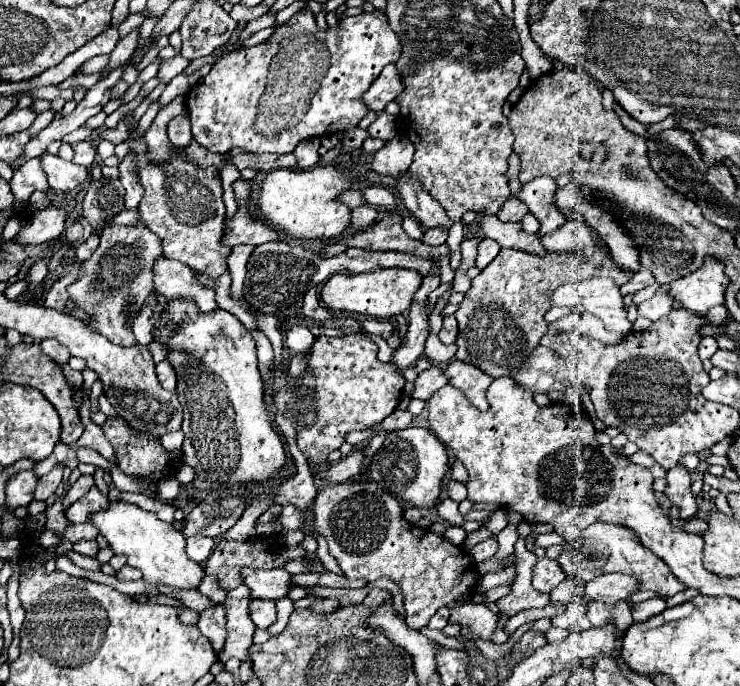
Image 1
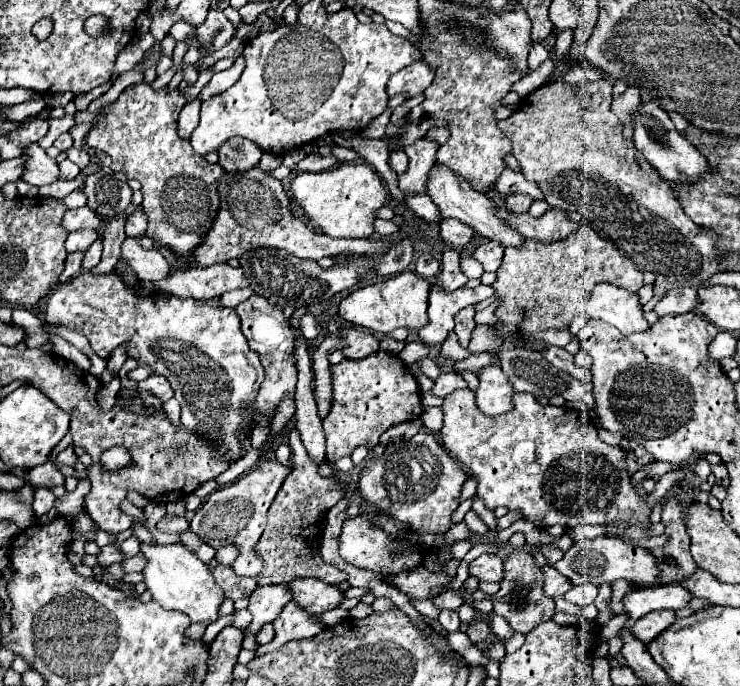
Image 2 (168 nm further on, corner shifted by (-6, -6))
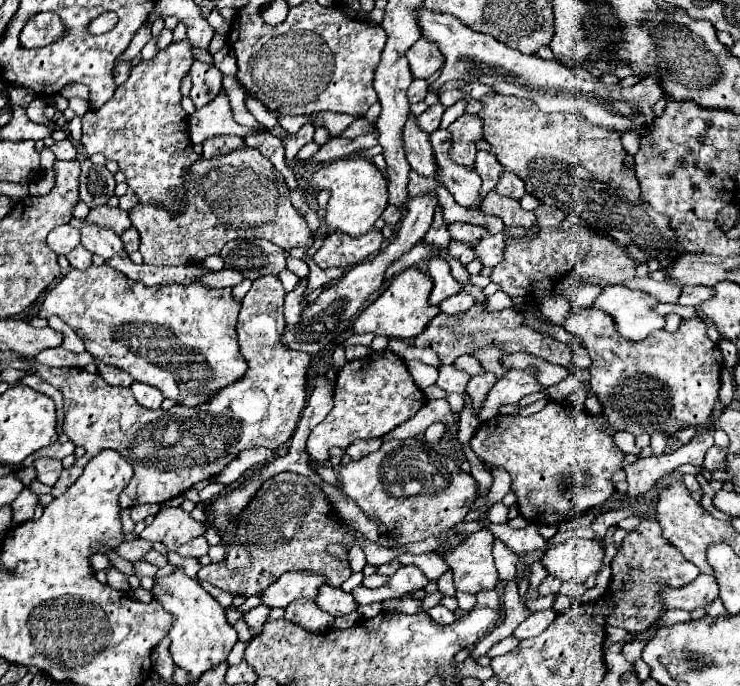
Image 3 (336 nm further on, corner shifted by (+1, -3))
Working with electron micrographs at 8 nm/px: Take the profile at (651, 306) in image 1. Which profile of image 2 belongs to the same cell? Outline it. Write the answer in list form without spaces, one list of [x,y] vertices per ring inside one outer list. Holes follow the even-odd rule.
[[[685,286],[685,288],[675,288],[669,290],[667,296],[655,306],[655,312],[659,316],[667,316],[667,314],[685,314],[695,310],[693,306],[699,304],[699,296],[697,296],[697,288]]]

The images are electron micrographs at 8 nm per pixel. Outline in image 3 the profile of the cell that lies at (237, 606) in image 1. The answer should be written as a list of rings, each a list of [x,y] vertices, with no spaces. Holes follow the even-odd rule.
[[[284,573],[276,583],[266,587],[258,597],[266,607],[286,607],[296,599],[314,599],[318,587],[324,585],[324,577],[316,573]]]

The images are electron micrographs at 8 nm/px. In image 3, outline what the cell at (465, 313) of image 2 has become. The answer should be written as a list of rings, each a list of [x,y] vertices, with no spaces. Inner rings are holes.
[[[462,291],[460,295],[452,295],[452,299],[446,299],[444,303],[440,303],[439,308],[446,315],[460,315],[460,313],[466,313],[468,307],[472,305],[474,305],[474,297]]]

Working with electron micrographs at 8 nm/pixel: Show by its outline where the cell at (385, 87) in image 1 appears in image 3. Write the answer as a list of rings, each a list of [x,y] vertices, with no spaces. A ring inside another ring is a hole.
[[[418,39],[418,43],[406,51],[406,57],[414,79],[428,79],[442,67],[442,55],[436,43],[428,43],[426,39]]]

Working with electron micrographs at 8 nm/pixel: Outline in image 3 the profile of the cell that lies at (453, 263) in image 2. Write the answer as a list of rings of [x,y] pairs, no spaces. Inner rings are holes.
[[[450,241],[450,245],[448,245],[448,255],[454,257],[454,259],[458,259],[464,267],[466,267],[470,261],[476,259],[476,257],[474,257],[474,251],[472,251],[472,245],[466,245],[466,243],[460,243],[460,241]]]

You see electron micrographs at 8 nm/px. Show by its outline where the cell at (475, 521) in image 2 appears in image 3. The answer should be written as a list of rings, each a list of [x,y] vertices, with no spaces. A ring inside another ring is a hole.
[[[480,519],[482,527],[492,531],[494,537],[504,541],[514,553],[528,553],[528,551],[544,551],[546,549],[546,539],[540,535],[538,525],[530,523],[524,529],[512,529],[508,525],[494,525],[486,519]]]

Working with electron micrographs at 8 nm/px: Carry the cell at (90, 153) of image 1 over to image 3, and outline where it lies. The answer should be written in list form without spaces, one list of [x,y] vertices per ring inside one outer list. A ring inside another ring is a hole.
[[[64,139],[64,141],[60,141],[60,143],[54,143],[50,149],[54,151],[54,155],[56,155],[58,159],[64,159],[64,161],[76,159],[76,147],[74,147],[72,141],[68,141],[68,139]]]

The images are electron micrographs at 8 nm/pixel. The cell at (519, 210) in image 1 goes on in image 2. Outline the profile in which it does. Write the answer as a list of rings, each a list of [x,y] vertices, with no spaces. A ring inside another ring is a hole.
[[[511,194],[507,196],[507,208],[511,212],[527,212],[529,206],[531,206],[531,198],[527,198],[525,194]]]

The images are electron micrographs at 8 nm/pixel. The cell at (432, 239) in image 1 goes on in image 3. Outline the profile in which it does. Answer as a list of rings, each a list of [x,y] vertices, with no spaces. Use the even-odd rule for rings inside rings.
[[[450,223],[448,225],[448,233],[452,239],[456,241],[464,241],[464,243],[476,243],[478,239],[486,237],[488,231],[482,227],[476,227],[472,223]]]

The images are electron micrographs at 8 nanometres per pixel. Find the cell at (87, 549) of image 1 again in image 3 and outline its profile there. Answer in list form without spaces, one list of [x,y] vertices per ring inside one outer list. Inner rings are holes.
[[[146,539],[124,541],[124,543],[120,543],[120,545],[116,547],[116,553],[118,553],[120,557],[124,557],[126,561],[134,563],[134,561],[140,561],[140,559],[144,557],[144,553],[146,553],[150,547],[152,547],[152,543],[146,541]]]

